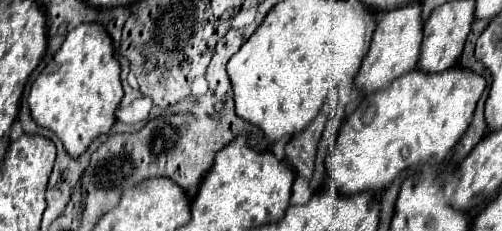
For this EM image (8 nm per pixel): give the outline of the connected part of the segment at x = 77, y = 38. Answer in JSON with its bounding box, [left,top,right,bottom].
[29,24,121,160]

